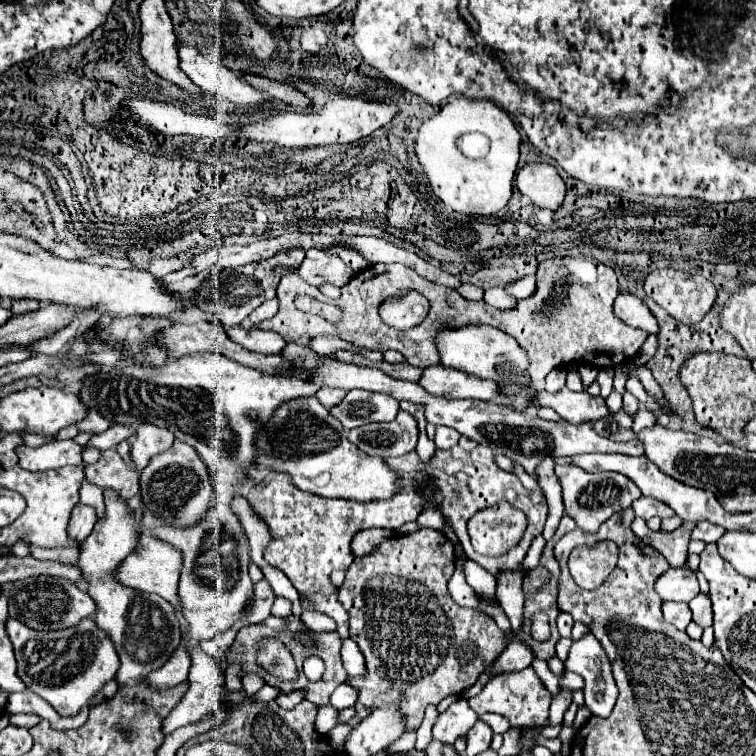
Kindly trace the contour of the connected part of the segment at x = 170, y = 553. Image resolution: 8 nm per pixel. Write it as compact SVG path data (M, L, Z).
M141 534L135 552L131 552L131 556L127 556L117 566L115 578L127 588L135 588L139 592L149 592L149 594L159 594L173 608L179 610L179 596L175 596L177 582L179 582L179 564L181 564L181 552L177 548L171 548L167 542L161 542L155 536Z

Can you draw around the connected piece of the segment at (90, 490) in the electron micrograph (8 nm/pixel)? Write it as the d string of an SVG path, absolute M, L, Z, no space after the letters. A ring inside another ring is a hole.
M83 480L83 486L81 486L81 502L83 504L89 504L95 508L97 512L97 518L105 518L105 502L103 502L103 490L99 486L93 486L89 484L87 480Z

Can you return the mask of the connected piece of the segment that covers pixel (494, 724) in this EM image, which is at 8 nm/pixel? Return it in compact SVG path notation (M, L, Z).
M483 714L479 720L485 722L495 734L503 734L510 728L508 720L499 714Z

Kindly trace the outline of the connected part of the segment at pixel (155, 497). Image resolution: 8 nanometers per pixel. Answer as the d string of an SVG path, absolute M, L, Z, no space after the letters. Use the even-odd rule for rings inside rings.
M175 442L169 450L153 456L147 468L141 472L141 500L147 512L175 528L189 528L203 520L205 512L211 508L213 488L209 484L207 466L199 460L197 452L183 442Z

